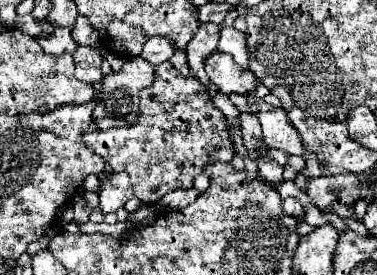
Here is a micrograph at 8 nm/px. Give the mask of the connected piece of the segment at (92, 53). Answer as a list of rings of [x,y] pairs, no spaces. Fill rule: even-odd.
[[[79,46],[77,52],[73,54],[75,58],[75,78],[81,80],[81,82],[97,82],[101,80],[101,56],[99,56],[99,50],[95,48],[85,48],[85,46]]]

